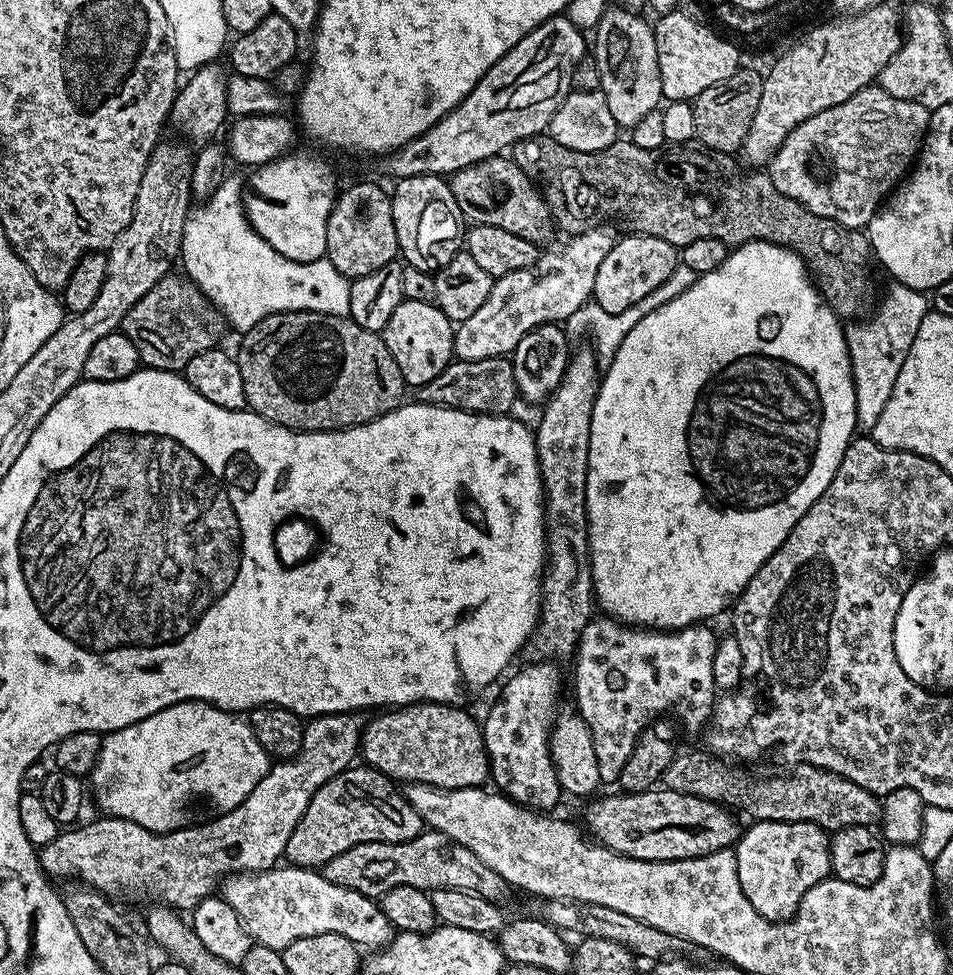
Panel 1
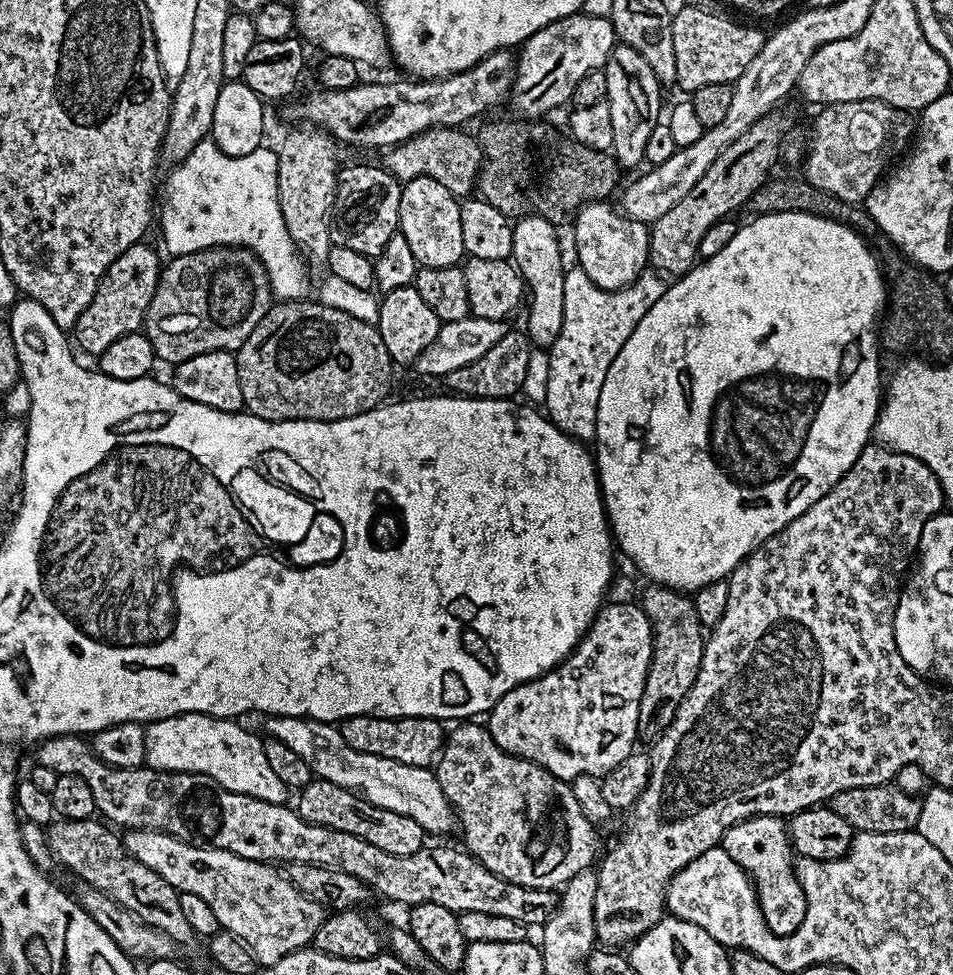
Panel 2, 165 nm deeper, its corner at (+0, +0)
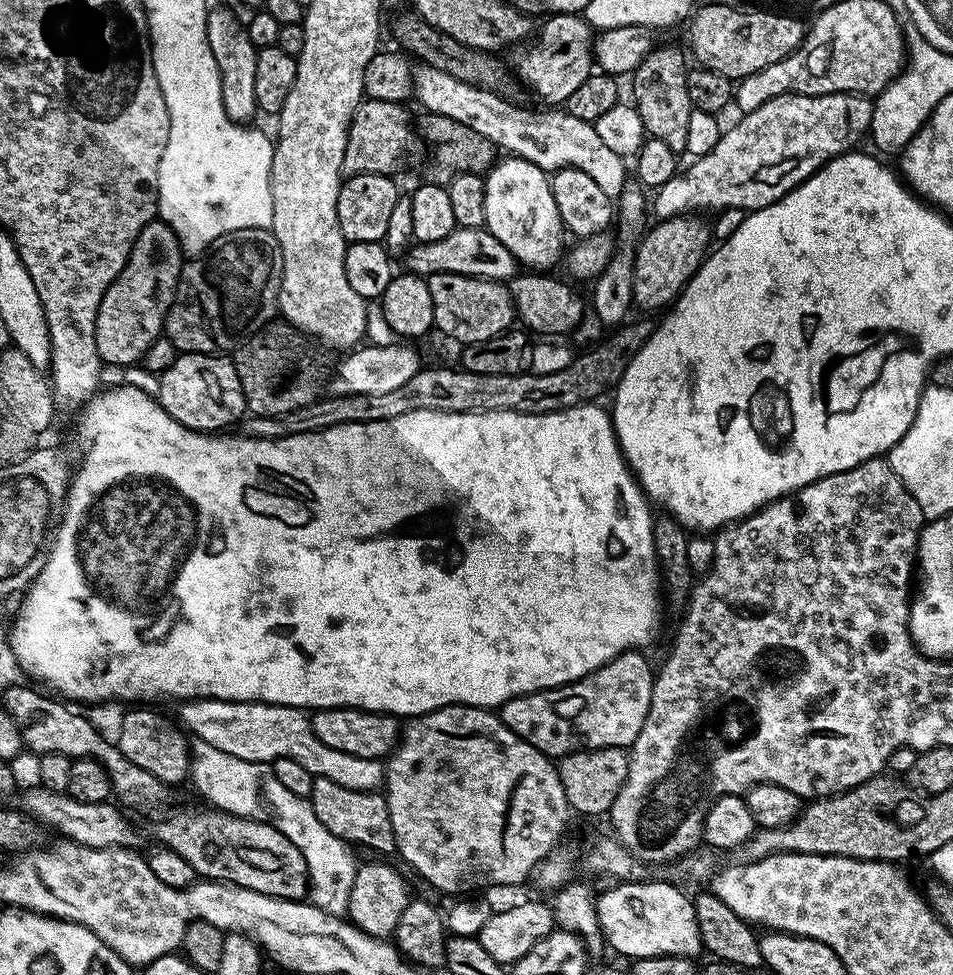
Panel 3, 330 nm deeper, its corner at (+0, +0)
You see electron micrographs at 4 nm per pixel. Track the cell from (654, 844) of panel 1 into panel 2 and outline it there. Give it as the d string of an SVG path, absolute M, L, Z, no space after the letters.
M460 722L447 733L434 771L446 798L458 813L458 824L464 827L463 847L488 870L518 886L559 889L580 872L587 872L597 863L601 851L596 837L597 825L578 806L571 783L554 778L542 766L511 756L494 742L487 727L480 722Z

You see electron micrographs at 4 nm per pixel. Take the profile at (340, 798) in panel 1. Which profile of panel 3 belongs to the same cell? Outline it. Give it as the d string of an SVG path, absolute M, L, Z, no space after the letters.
M315 777L312 781L312 809L318 814L318 822L349 845L365 844L376 852L397 851L394 838L394 826L390 826L390 810L387 799L379 791L359 792L346 786L338 786L338 782L330 782L330 778Z

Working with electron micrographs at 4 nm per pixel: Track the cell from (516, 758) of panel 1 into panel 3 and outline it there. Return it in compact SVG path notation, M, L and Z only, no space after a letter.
M640 650L621 652L609 664L573 684L507 700L498 709L500 720L518 738L530 742L549 758L568 756L582 748L627 749L638 738L638 730L642 730L650 710L654 672L648 669L644 654Z

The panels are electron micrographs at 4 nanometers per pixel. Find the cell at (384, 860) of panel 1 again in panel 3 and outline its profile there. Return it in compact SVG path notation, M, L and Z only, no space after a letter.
M211 806L200 807L204 808L169 811L169 816L156 828L159 843L182 854L194 866L197 877L208 882L231 882L278 899L303 901L309 895L306 858L286 834L246 816L232 816Z

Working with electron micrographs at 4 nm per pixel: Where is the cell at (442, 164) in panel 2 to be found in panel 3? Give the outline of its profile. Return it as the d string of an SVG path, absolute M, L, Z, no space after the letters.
M367 98L360 101L352 119L352 125L346 138L346 154L342 158L345 177L357 176L363 172L395 173L400 160L408 156L408 151L418 144L418 136L414 128L414 120L408 117L403 103L394 101L376 101Z

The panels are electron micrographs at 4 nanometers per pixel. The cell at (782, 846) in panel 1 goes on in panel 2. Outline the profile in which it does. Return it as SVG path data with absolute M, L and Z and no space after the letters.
M751 816L726 830L722 847L751 880L769 930L779 936L799 932L802 918L806 918L808 893L800 882L797 865L792 865L794 849L787 823L779 816Z

